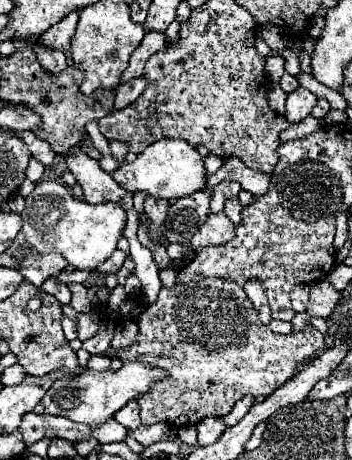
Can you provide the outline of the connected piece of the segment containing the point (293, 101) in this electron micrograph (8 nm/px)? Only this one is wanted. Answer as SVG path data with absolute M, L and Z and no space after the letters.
M298 86L294 92L290 92L286 96L286 114L284 114L286 120L288 122L300 122L302 118L310 116L316 100L318 98L310 90Z

